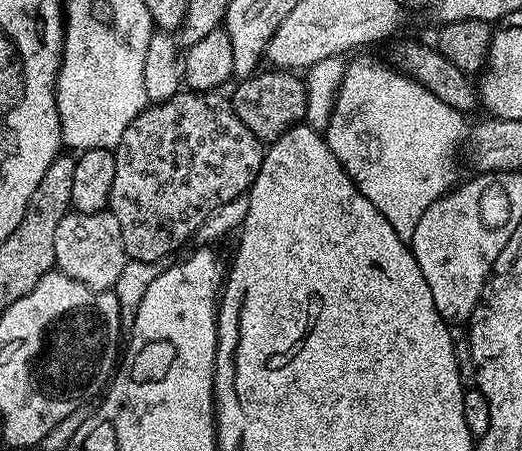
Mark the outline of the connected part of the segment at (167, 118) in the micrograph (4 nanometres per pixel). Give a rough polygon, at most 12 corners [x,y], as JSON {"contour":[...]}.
{"contour":[[221,93],[146,106],[108,210],[160,264],[248,192],[266,148]]}

